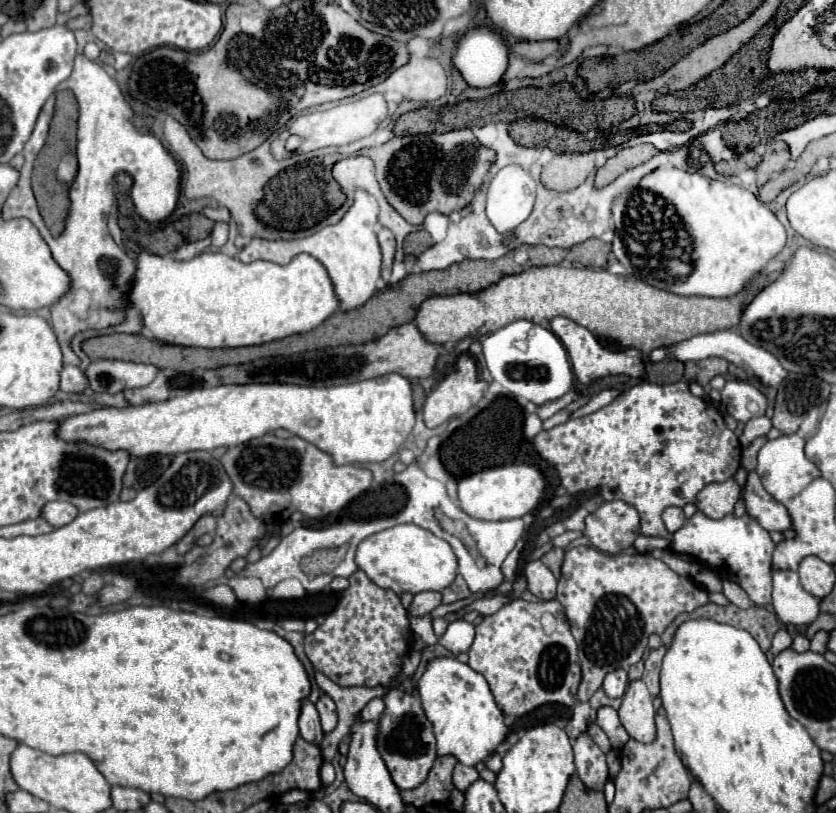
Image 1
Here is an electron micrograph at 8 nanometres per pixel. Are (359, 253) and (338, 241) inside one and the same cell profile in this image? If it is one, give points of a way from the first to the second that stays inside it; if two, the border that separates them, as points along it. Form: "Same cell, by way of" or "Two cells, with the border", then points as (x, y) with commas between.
Same cell, by way of (345, 250)

